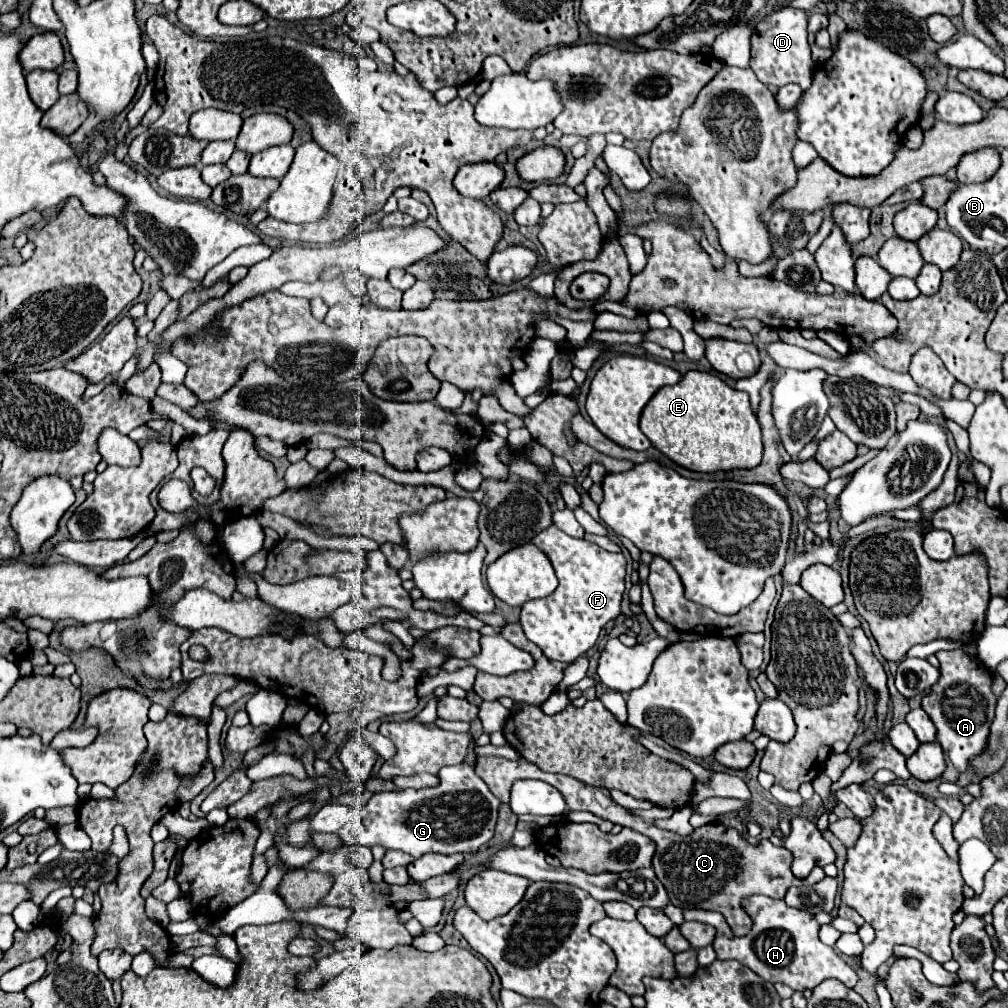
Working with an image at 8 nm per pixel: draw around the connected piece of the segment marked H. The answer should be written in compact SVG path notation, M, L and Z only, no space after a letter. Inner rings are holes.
M750 895L746 897L746 913L752 915L754 927L748 935L736 937L732 935L724 917L716 911L704 909L684 909L684 921L702 921L716 927L714 949L718 959L736 959L758 973L764 981L784 983L794 991L806 991L820 985L824 979L834 977L842 981L846 987L854 987L858 983L856 971L828 945L818 939L820 923L806 909L788 907L784 901L766 897L766 895Z

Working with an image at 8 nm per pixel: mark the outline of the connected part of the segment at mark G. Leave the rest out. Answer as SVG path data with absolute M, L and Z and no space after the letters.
M460 763L452 767L440 769L440 785L432 789L402 789L392 793L374 793L372 799L362 807L362 831L348 833L344 837L346 845L362 843L366 847L384 845L386 849L398 849L414 859L426 855L426 853L476 853L482 845L486 845L494 837L494 827L498 819L498 807L500 801L490 793L488 785L482 781L480 775L476 775L474 765Z

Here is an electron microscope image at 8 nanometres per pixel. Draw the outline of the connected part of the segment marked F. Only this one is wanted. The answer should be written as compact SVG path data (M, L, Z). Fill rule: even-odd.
M556 525L540 531L532 543L552 561L558 587L542 601L528 601L522 607L520 623L526 637L536 643L548 659L572 663L596 643L604 625L620 615L626 559L622 553L608 553L586 539L574 539Z

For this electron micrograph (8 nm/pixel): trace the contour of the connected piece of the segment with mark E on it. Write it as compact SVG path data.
M688 371L678 385L662 387L644 407L640 417L640 429L650 439L650 443L662 451L668 459L672 459L676 465L698 471L698 473L710 473L710 471L732 471L732 469L754 469L762 461L762 437L760 437L760 425L756 421L756 415L752 413L748 395L742 391L736 391L728 387L722 379L700 373L700 371Z

